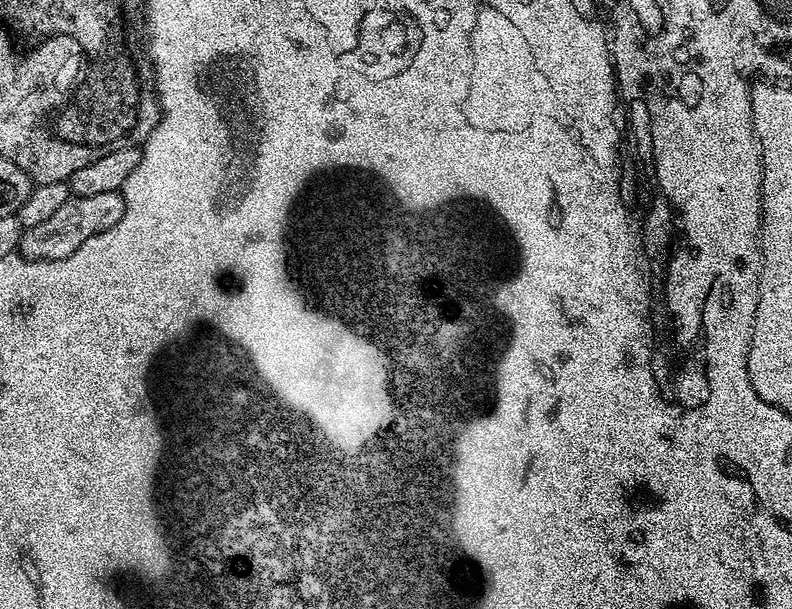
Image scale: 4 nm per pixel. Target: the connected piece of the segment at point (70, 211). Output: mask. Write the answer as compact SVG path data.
M120 192L110 194L93 194L90 198L72 196L59 210L46 222L41 222L39 226L23 229L20 233L19 255L25 260L61 260L78 246L90 242L92 236L106 234L118 222L122 222L124 213L124 197Z

